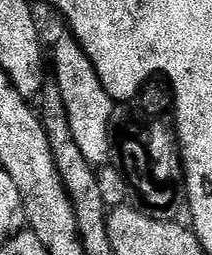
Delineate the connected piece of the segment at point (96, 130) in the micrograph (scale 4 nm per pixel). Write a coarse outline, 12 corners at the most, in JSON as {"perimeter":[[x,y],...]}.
{"perimeter":[[72,35],[57,41],[57,77],[79,151],[111,157],[115,102]]}

